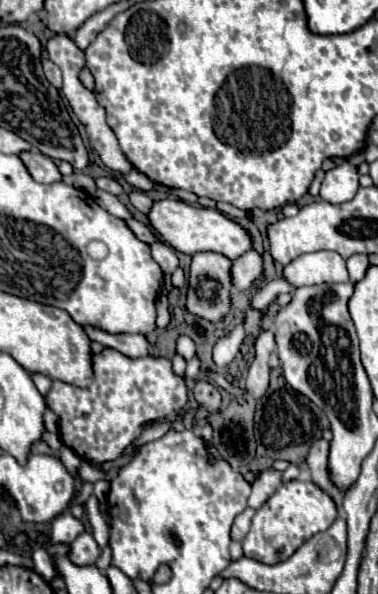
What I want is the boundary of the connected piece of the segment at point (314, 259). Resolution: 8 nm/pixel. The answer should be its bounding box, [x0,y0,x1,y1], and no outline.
[282,250,348,286]

